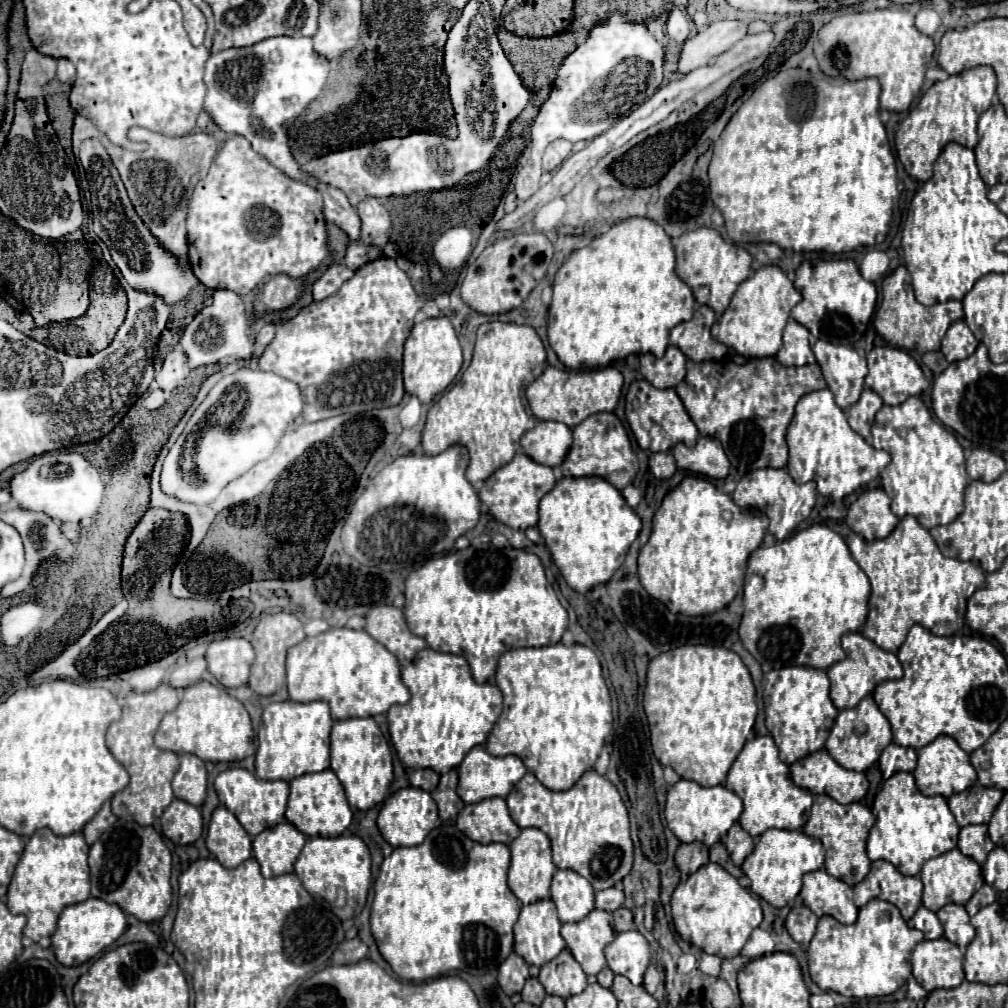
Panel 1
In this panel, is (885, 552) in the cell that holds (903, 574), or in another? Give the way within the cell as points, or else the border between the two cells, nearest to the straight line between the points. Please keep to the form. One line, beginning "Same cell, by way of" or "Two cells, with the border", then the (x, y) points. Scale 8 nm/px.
Same cell, by way of (900, 553)

